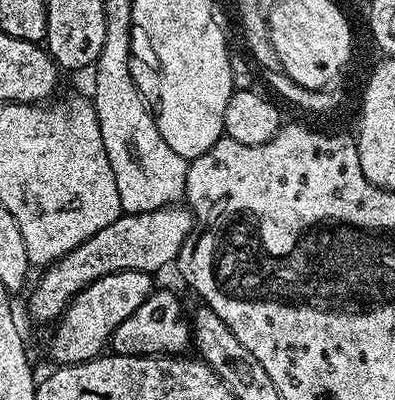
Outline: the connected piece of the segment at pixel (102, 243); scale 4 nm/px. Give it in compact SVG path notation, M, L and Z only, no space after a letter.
M172 204L144 214L123 214L109 228L101 228L94 236L89 236L85 244L77 244L73 252L61 256L42 271L39 283L32 285L31 299L27 310L39 322L54 323L62 315L75 295L80 294L86 286L109 276L113 272L140 270L154 275L155 270L176 261L189 236L193 225L190 210L179 204Z

